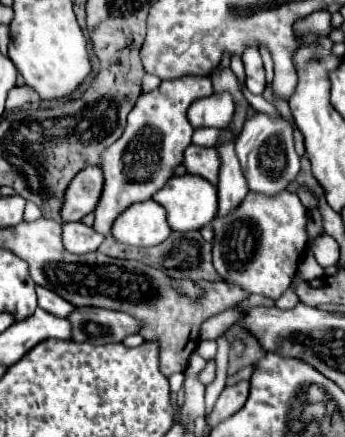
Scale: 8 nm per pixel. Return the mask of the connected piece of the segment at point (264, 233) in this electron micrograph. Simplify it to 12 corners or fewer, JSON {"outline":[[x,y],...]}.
{"outline":[[295,193],[215,217],[227,283],[279,299],[307,249]]}

